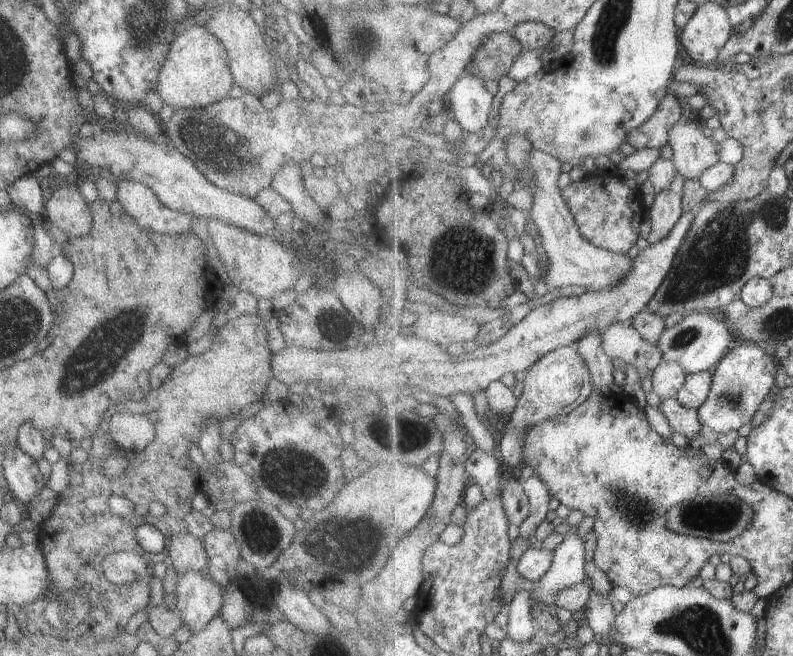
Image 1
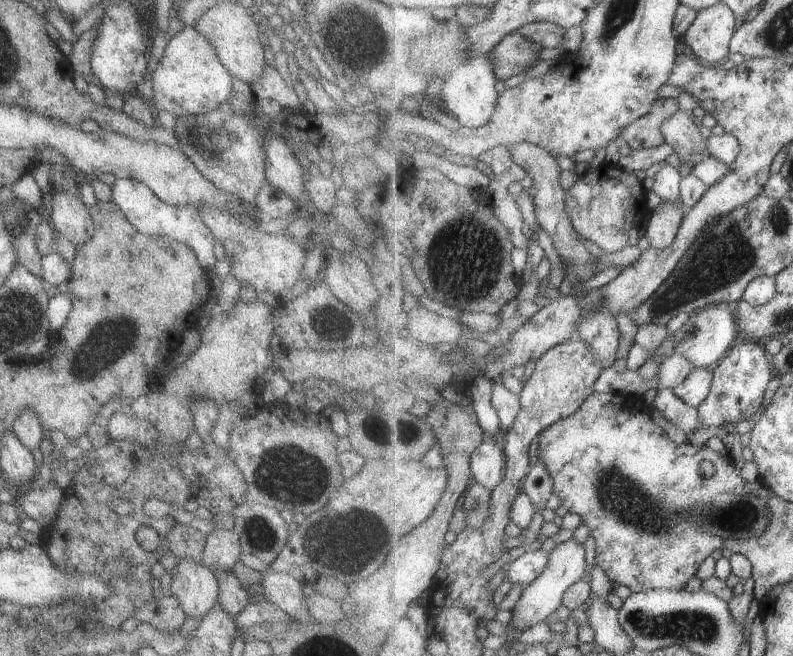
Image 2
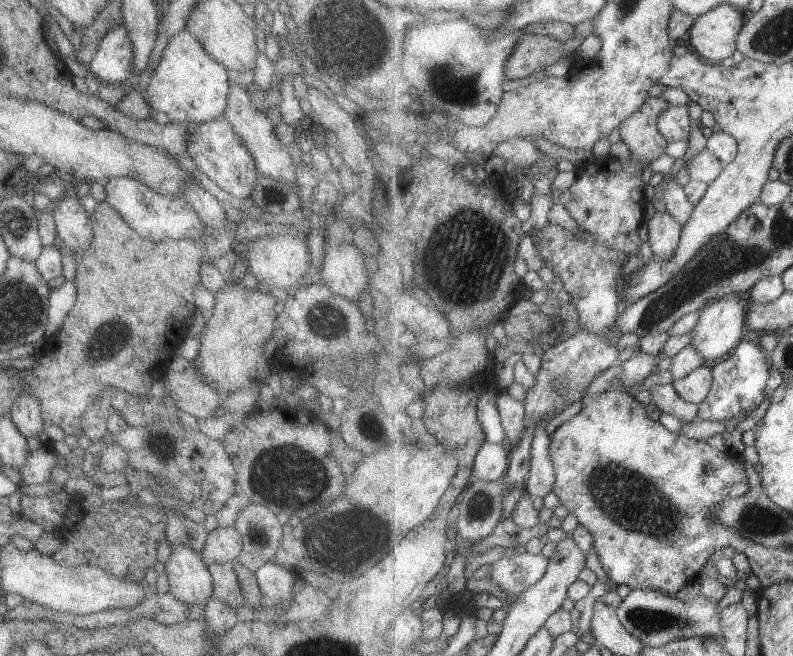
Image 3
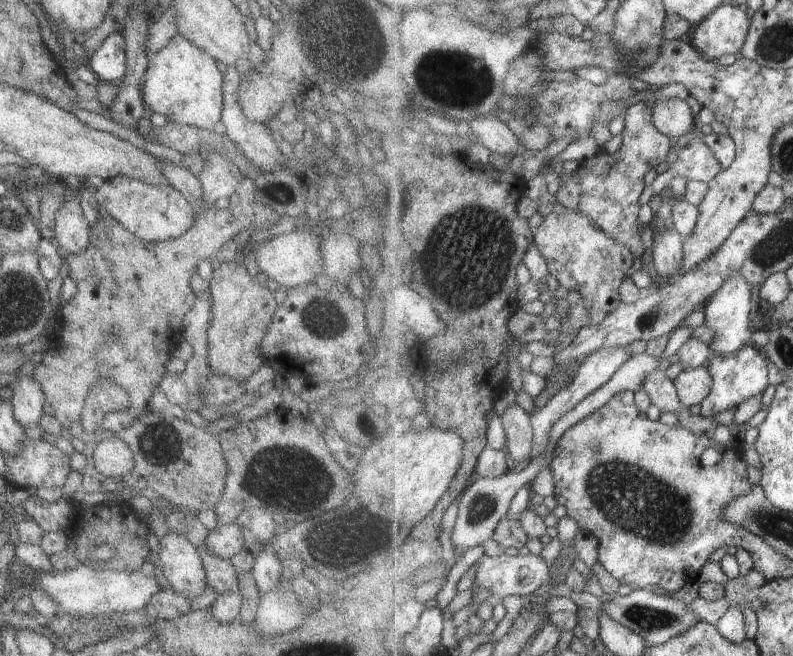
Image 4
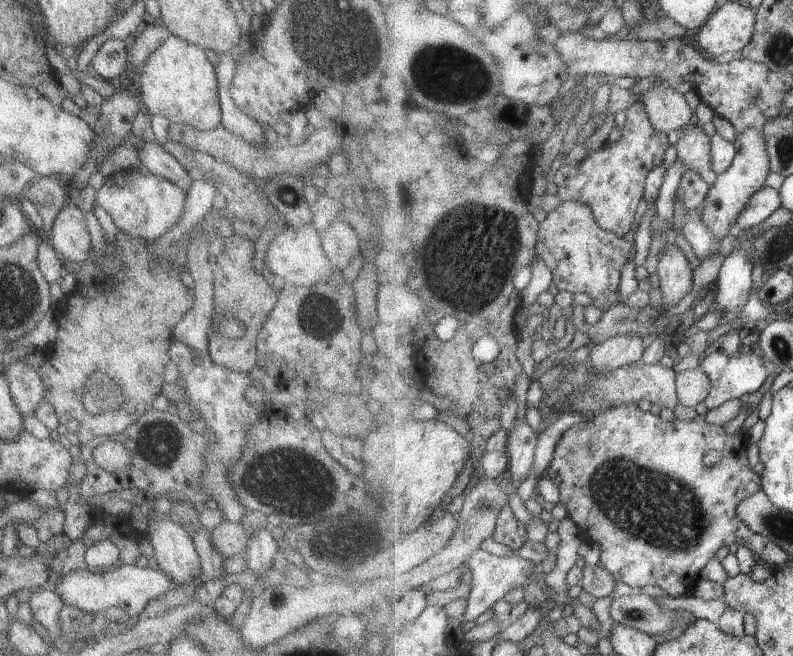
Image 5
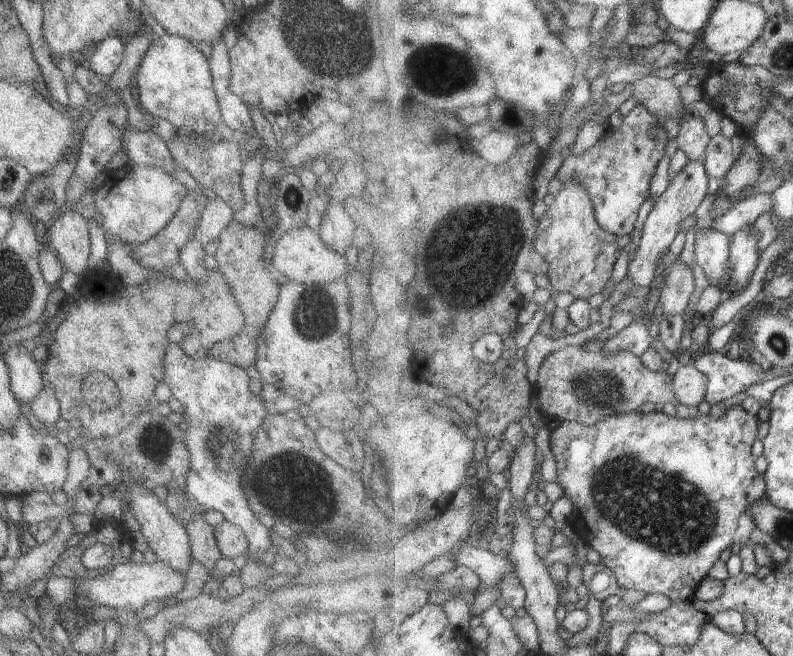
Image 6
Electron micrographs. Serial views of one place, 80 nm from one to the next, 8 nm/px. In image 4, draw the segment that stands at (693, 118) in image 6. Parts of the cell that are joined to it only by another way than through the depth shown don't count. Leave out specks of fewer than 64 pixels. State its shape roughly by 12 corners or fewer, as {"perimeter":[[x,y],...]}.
{"perimeter":[[703,134],[678,152],[675,177],[710,183],[724,168]]}

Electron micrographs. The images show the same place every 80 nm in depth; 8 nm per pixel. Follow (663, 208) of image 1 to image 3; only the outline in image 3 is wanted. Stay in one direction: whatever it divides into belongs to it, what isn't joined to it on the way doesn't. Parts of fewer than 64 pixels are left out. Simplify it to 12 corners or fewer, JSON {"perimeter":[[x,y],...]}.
{"perimeter":[[668,210],[648,223],[648,242],[660,261],[676,251],[682,224]]}

